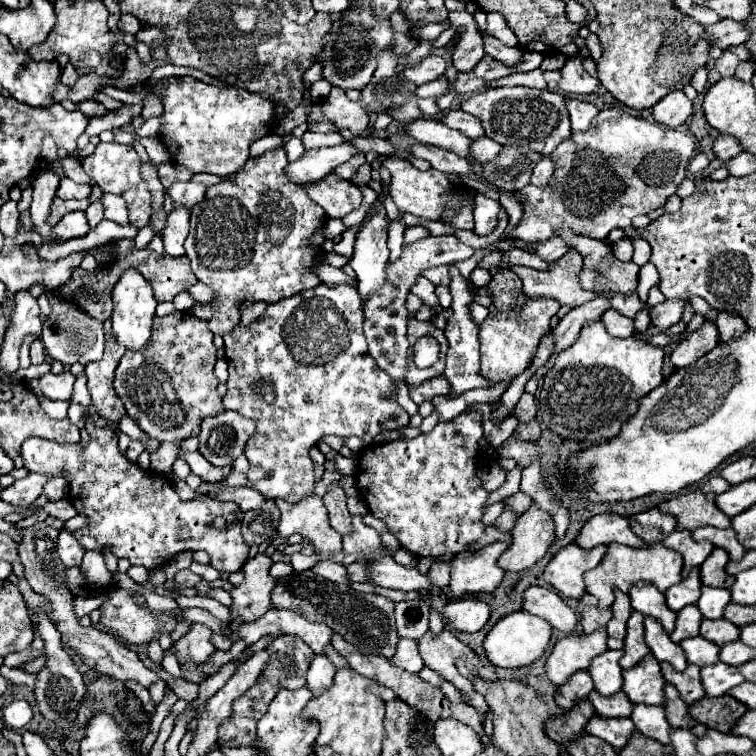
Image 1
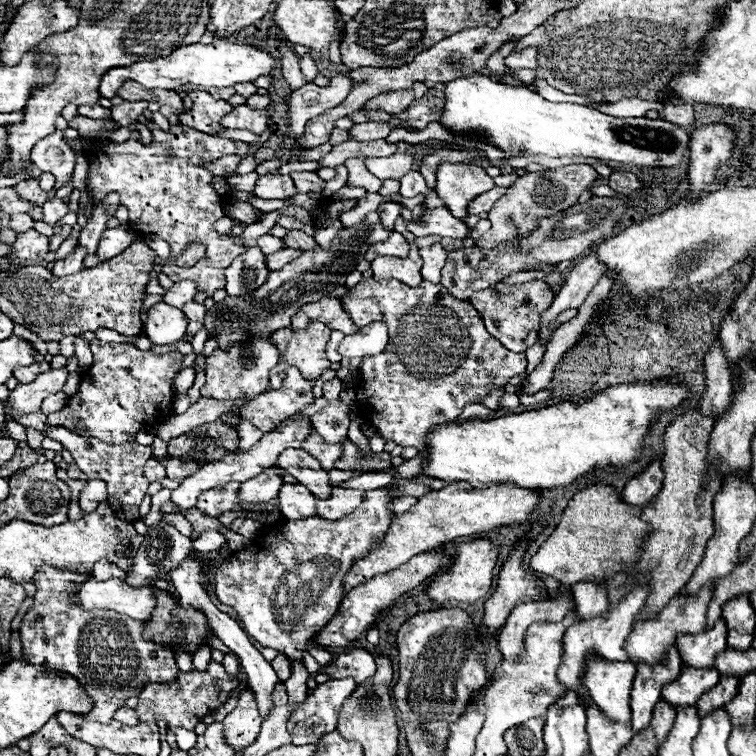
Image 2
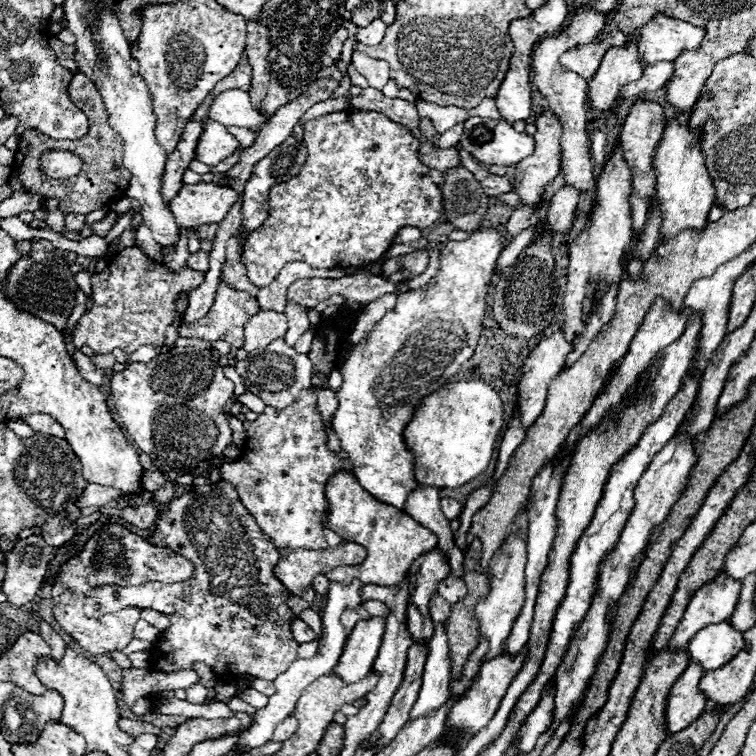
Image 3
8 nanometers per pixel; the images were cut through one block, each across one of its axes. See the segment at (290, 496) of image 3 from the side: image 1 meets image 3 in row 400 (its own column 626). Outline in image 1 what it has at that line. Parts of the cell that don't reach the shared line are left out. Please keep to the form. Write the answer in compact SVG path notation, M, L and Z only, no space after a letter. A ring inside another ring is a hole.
M632 292L628 296L614 296L612 298L612 308L622 312L628 318L634 318L636 312L640 312L644 308L644 302L638 298L638 292Z

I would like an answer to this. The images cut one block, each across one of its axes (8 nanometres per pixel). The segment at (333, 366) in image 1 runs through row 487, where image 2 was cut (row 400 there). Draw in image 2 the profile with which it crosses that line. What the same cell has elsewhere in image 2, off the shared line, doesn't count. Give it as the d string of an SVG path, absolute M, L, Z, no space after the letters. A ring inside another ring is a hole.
M286 368L286 378L280 390L268 390L242 408L242 418L252 422L262 432L270 432L284 418L300 412L314 402L312 384L302 378L298 368Z

